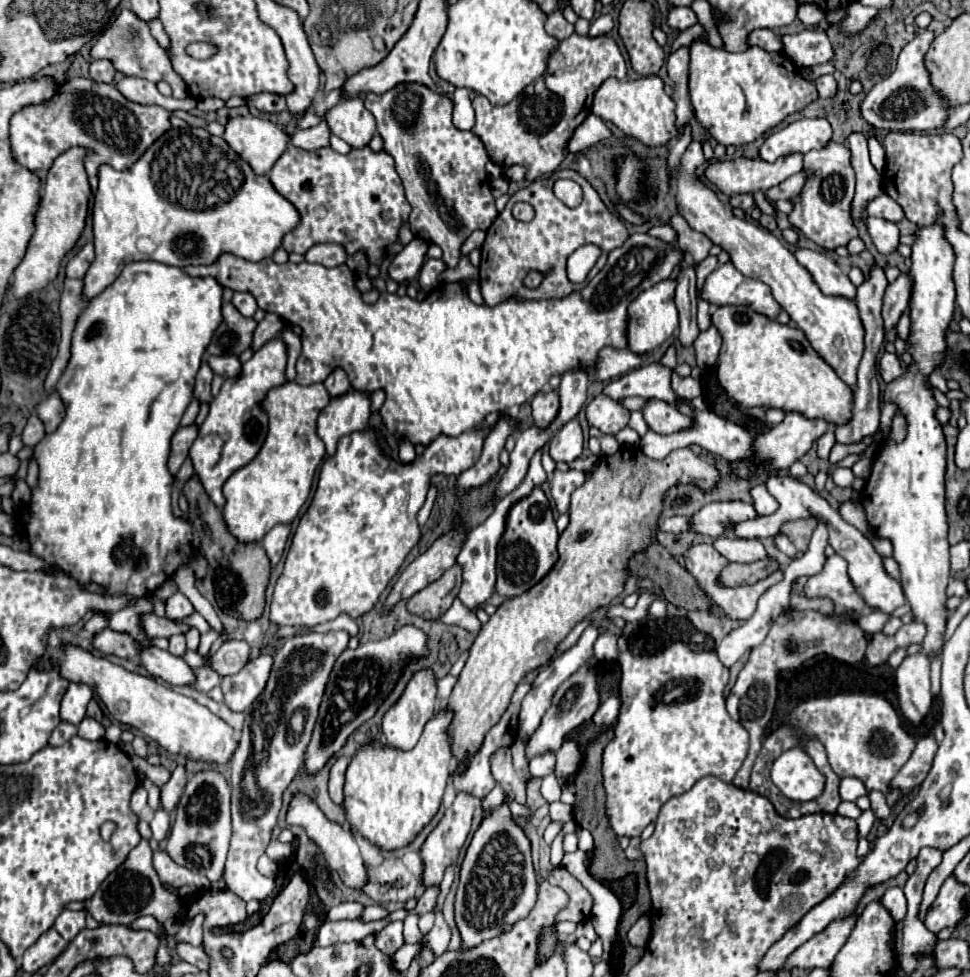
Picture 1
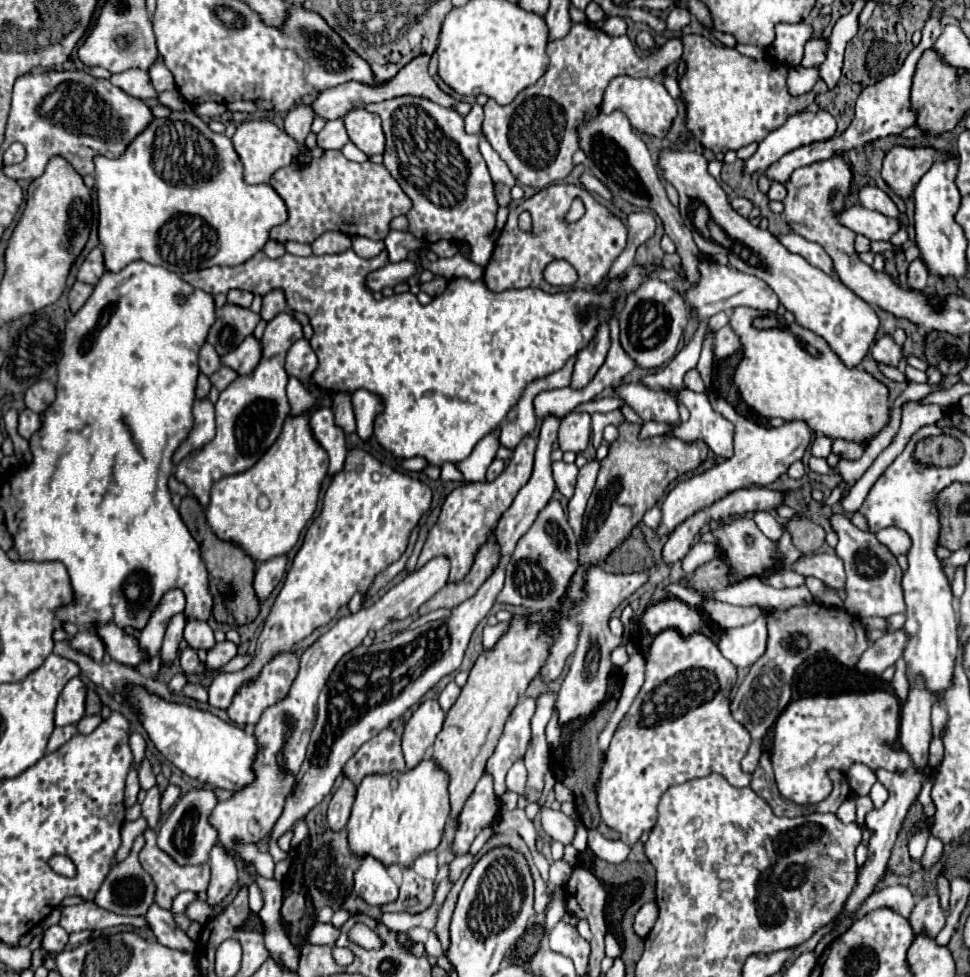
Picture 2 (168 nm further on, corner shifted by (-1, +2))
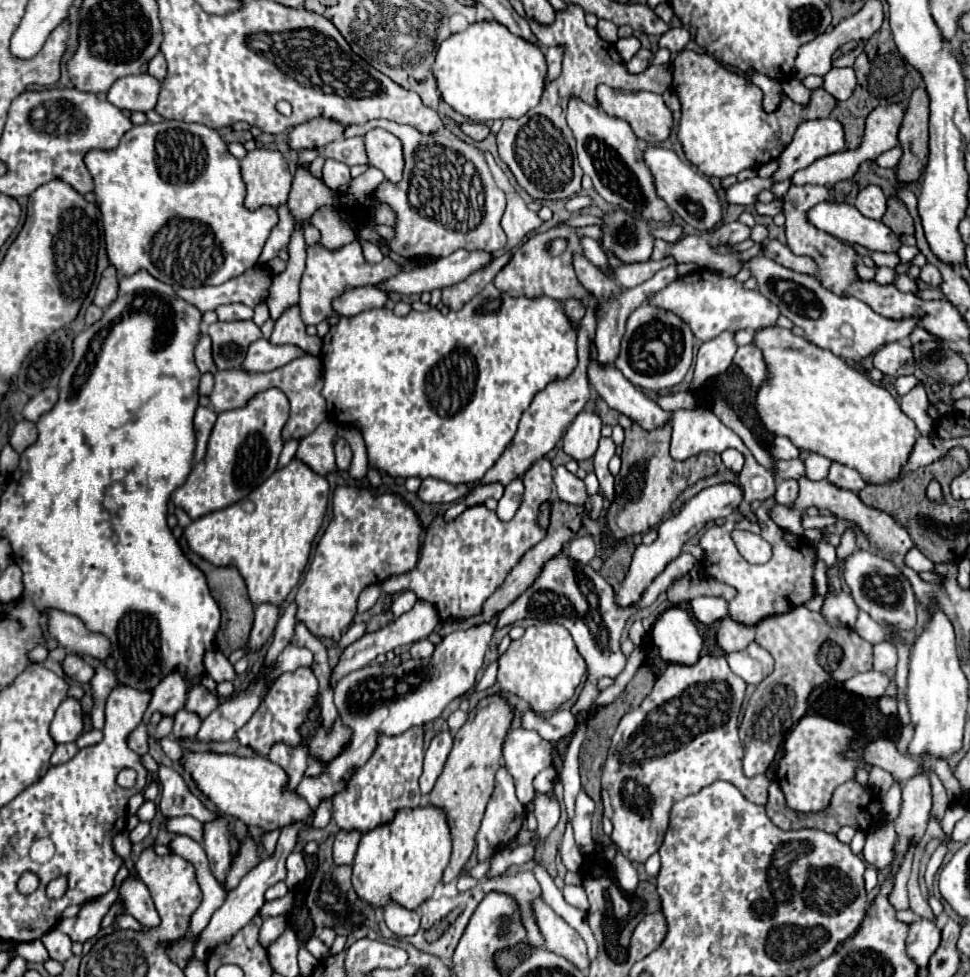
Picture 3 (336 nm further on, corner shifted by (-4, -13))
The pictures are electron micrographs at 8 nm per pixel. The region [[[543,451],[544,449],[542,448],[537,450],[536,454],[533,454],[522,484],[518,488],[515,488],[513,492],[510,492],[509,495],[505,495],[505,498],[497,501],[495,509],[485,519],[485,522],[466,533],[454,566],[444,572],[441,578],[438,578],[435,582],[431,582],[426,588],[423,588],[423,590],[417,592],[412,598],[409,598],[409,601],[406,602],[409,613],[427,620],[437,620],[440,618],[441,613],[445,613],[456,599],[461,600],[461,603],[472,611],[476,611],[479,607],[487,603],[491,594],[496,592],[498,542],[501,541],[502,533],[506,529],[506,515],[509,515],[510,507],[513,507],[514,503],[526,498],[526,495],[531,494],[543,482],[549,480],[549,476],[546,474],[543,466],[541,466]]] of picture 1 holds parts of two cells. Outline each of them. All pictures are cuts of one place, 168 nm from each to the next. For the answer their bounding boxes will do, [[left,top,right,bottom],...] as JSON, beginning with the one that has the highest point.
[[456,449,549,611],[406,563,462,620]]

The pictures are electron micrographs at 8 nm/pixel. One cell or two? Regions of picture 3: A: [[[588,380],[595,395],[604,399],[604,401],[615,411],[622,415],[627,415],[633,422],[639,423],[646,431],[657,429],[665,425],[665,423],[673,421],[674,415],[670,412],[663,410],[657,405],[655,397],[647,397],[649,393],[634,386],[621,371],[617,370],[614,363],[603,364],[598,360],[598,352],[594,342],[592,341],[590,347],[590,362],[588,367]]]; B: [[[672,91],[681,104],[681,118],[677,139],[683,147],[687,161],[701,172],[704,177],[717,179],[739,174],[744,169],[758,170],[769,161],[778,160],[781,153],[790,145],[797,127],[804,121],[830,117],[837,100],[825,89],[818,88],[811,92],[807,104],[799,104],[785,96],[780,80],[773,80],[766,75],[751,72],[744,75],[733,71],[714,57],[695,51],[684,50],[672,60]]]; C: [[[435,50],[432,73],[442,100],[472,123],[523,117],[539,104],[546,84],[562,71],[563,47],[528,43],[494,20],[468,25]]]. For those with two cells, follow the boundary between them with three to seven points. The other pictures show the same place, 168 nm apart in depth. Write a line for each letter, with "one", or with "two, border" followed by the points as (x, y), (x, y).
A: one
B: two, border (748, 75), (747, 77), (762, 93), (761, 105), (765, 111), (776, 110), (785, 96)
C: two, border (543, 47), (546, 63), (543, 81), (545, 84)

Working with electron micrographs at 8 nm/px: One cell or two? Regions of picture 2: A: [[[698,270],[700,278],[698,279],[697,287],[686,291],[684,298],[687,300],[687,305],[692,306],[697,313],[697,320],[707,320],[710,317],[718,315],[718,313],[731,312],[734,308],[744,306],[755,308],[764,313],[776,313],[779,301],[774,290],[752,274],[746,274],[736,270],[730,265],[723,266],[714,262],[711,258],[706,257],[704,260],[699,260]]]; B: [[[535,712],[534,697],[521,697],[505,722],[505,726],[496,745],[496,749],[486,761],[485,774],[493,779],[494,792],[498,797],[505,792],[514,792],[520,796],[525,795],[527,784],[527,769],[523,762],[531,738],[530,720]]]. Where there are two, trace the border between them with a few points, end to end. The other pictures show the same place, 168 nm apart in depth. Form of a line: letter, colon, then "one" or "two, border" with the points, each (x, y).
A: one
B: two, border (522, 759), (518, 759), (505, 773), (506, 791)

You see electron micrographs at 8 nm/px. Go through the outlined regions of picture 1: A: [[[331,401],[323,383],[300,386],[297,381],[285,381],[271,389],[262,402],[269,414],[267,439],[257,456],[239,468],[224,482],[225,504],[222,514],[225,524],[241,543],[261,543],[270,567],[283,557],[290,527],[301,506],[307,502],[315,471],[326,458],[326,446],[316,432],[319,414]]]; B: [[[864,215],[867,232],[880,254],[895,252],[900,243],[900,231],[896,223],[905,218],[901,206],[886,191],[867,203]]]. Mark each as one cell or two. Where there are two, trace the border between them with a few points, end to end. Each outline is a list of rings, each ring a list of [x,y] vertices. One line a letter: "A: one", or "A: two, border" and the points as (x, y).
A: two, border (288, 525), (278, 523), (260, 540), (261, 542)
B: two, border (865, 216), (883, 217), (896, 222)

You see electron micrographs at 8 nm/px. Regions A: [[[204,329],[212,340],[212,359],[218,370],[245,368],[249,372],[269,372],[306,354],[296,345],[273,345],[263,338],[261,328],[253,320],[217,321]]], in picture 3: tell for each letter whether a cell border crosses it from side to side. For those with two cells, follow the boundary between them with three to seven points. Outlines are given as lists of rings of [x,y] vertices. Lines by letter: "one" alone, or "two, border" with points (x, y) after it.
A: two, border (262, 338), (258, 338), (248, 347), (243, 362), (244, 367)

